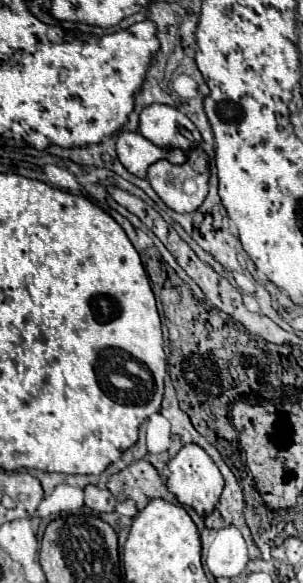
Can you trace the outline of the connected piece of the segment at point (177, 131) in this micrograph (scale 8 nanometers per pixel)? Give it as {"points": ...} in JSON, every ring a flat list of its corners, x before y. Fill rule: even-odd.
{"points":[[169,105,145,107,139,115,138,131,161,147,191,149,201,141,201,135,189,117]]}

